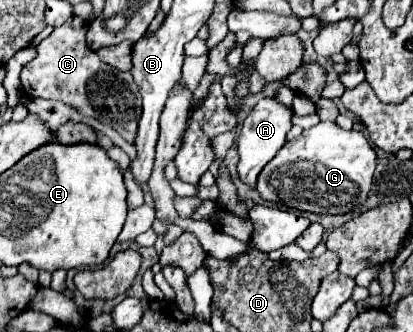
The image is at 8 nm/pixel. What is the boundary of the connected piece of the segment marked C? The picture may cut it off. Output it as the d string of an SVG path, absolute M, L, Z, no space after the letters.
M70 16L60 28L44 38L36 46L36 58L22 68L22 92L28 98L60 100L78 114L94 118L102 124L112 126L126 142L134 144L138 130L138 116L142 114L142 98L130 72L120 72L104 64L96 52L86 44L86 20Z

